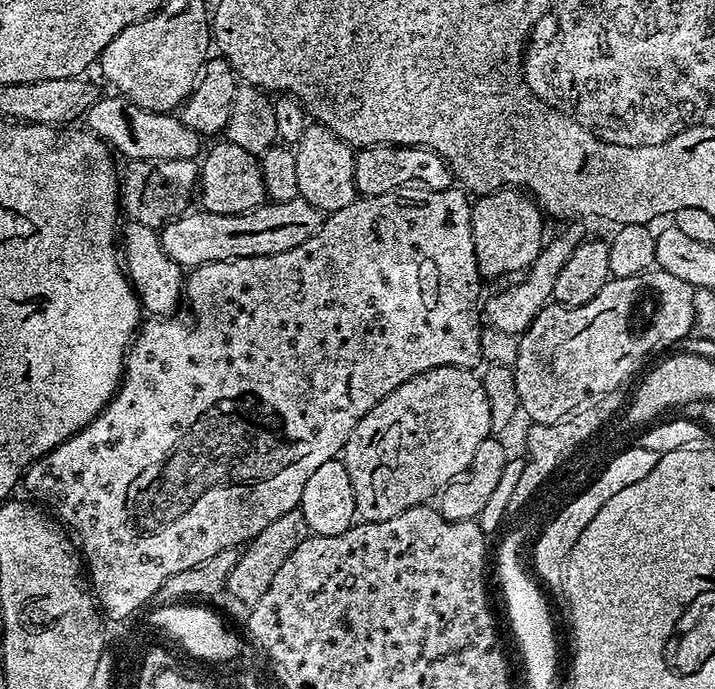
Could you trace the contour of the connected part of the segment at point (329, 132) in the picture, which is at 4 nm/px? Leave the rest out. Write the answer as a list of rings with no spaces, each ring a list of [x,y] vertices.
[[[309,119],[304,133],[298,143],[300,148],[303,187],[316,198],[328,206],[343,206],[354,202],[354,198],[361,196],[363,180],[361,179],[364,148],[353,143],[333,130],[329,123]]]

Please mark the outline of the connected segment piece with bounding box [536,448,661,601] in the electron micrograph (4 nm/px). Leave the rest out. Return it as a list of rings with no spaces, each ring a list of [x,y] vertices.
[[[645,448],[641,451],[624,453],[624,456],[620,456],[612,464],[608,472],[605,473],[604,479],[601,479],[600,484],[596,484],[589,495],[585,495],[579,503],[572,504],[571,508],[568,508],[568,511],[564,512],[560,519],[552,524],[551,528],[548,528],[548,532],[545,533],[544,539],[541,540],[537,548],[536,563],[544,575],[540,584],[543,585],[547,595],[553,601],[563,601],[566,597],[568,559],[578,538],[582,538],[582,530],[586,530],[586,526],[590,526],[594,514],[598,514],[598,510],[602,510],[602,506],[606,506],[606,502],[610,502],[610,498],[614,498],[614,494],[618,494],[618,490],[626,490],[626,486],[634,486],[634,482],[642,482],[642,478],[646,478],[646,474],[650,474],[650,470],[654,470],[654,466],[660,461],[660,458],[661,453]]]

